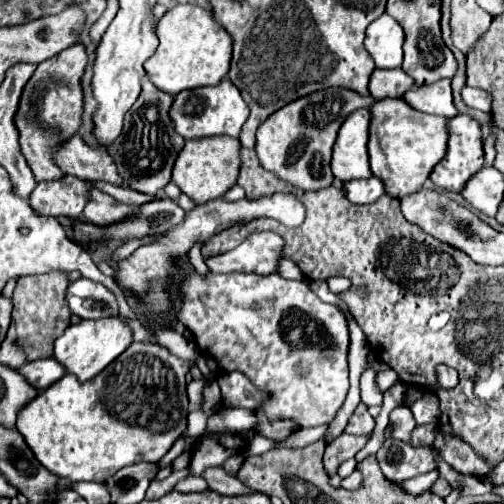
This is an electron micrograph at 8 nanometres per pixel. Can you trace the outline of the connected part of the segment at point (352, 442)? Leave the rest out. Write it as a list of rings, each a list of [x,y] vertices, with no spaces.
[[[341,434],[337,436],[325,450],[325,456],[323,456],[323,466],[327,470],[329,476],[337,474],[337,468],[339,464],[343,464],[345,460],[353,458],[363,446],[367,444],[367,438],[365,436],[353,436],[353,434]]]

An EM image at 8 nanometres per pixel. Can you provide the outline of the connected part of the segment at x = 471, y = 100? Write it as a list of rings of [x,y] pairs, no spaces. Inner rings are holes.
[[[465,86],[463,88],[463,100],[465,100],[465,104],[469,108],[475,108],[475,110],[481,110],[481,112],[491,114],[491,96],[485,90]]]

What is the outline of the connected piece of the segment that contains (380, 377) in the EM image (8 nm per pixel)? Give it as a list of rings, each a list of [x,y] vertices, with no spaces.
[[[381,370],[381,372],[377,372],[377,388],[379,388],[379,390],[391,388],[393,382],[397,382],[397,380],[399,380],[397,374],[391,372],[391,370]]]

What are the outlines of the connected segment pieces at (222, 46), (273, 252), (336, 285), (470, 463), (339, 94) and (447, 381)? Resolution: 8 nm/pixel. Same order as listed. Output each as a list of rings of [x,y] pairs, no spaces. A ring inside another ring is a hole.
[[[179,4],[171,8],[159,22],[157,22],[157,36],[159,36],[159,48],[155,56],[151,56],[145,64],[145,72],[149,80],[163,92],[179,94],[181,90],[191,90],[199,86],[215,86],[221,82],[221,78],[229,72],[231,62],[231,34],[225,32],[225,28],[215,22],[213,12],[207,8],[201,8],[197,4]]]
[[[253,232],[243,244],[231,252],[205,258],[211,272],[245,272],[245,274],[275,274],[283,258],[285,240],[275,232]]]
[[[343,276],[329,278],[327,284],[329,284],[331,292],[335,292],[335,294],[343,294],[343,292],[347,292],[347,290],[351,288],[351,280],[349,280],[349,278],[343,278]]]
[[[437,432],[435,434],[435,448],[443,456],[443,460],[461,474],[485,478],[495,468],[495,466],[487,464],[487,460],[483,460],[483,456],[473,452],[473,448],[469,444],[463,444],[463,440],[459,440],[455,434]]]
[[[327,88],[323,92],[313,92],[311,96],[293,100],[273,112],[257,130],[255,150],[261,166],[303,190],[321,190],[331,186],[333,174],[329,162],[337,132],[349,114],[359,108],[369,108],[373,102],[373,96],[359,96],[359,92],[347,88]]]
[[[437,366],[439,388],[455,388],[457,386],[457,370],[449,366]]]

